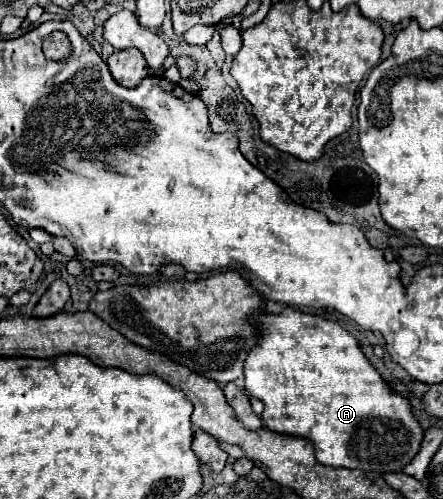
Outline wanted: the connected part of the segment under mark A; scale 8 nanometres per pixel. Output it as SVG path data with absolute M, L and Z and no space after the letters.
M285 308L283 314L259 314L259 316L255 316L255 320L259 320L259 324L261 324L263 340L267 342L267 346L255 346L249 352L249 356L245 360L245 390L265 404L261 418L265 420L269 430L279 432L279 434L289 434L289 436L303 436L303 438L311 440L315 446L315 456L317 456L319 464L333 466L333 468L359 468L359 470L369 470L369 472L379 472L379 474L401 472L417 456L421 442L423 442L423 428L421 428L419 420L415 418L415 414L411 412L411 402L403 394L395 392L391 388L391 384L371 366L371 362L361 352L355 336L351 336L347 330L343 330L337 322L331 322L321 316L305 314L295 308Z

